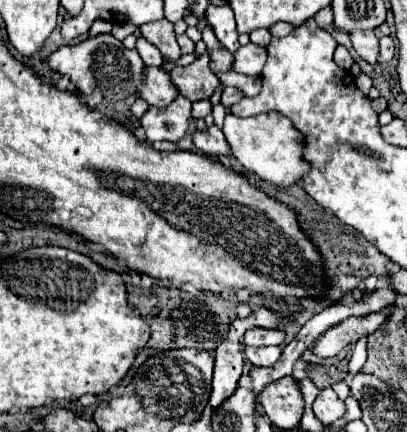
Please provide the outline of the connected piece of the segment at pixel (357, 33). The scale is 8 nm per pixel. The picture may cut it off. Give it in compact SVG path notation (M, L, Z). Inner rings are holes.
M351 30L349 34L351 44L355 48L355 52L369 64L377 62L379 56L379 40L375 36L373 30Z

